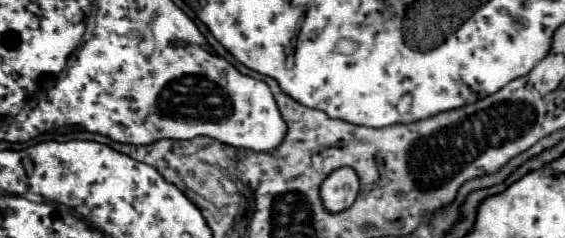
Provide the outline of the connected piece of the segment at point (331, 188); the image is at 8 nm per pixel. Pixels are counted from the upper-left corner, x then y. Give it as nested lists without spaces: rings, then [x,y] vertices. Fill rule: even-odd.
[[[351,168],[331,172],[321,184],[321,202],[327,212],[337,214],[347,210],[359,192],[359,178]]]

